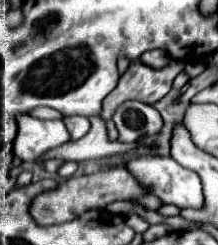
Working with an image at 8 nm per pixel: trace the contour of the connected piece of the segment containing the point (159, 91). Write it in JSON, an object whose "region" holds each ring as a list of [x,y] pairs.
{"region":[[[171,60],[165,68],[155,70],[143,62],[131,62],[127,72],[119,78],[117,88],[103,100],[101,118],[111,120],[113,112],[127,100],[139,100],[145,104],[159,102],[173,86],[175,76],[181,72],[181,62]]]}

